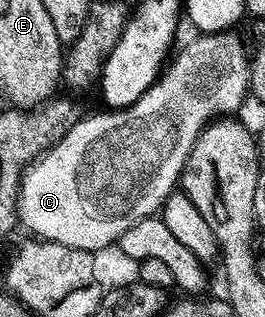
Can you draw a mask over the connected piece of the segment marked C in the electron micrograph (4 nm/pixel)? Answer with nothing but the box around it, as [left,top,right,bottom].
[16,31,249,251]

